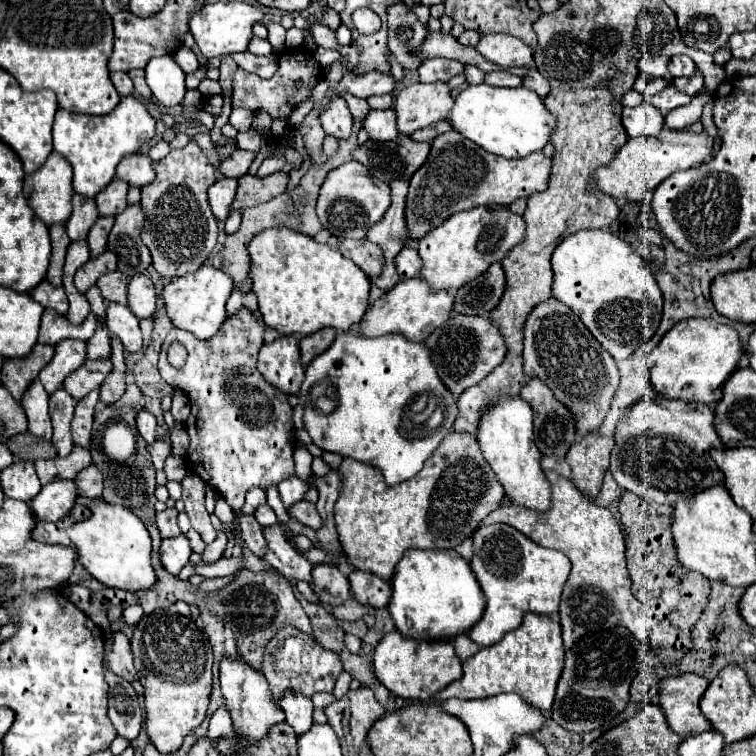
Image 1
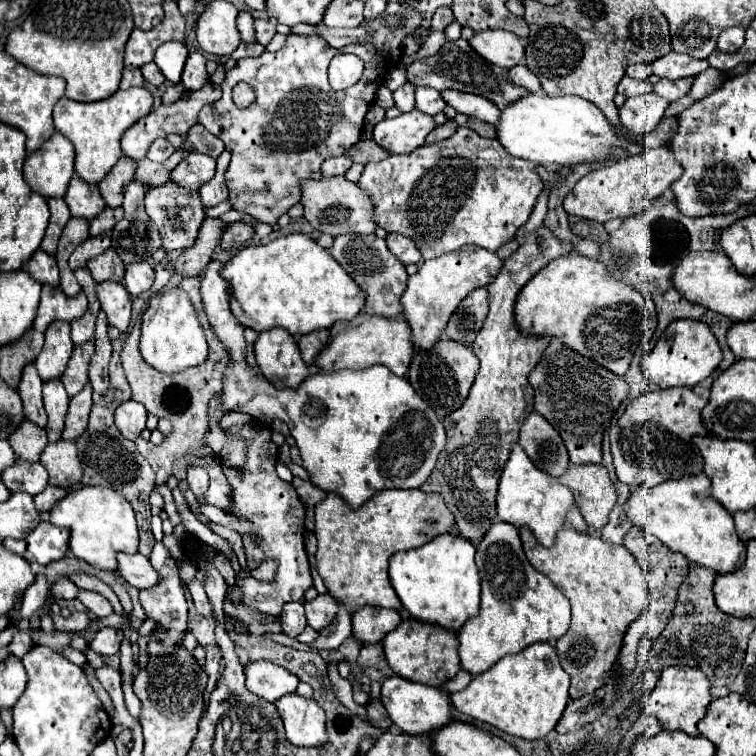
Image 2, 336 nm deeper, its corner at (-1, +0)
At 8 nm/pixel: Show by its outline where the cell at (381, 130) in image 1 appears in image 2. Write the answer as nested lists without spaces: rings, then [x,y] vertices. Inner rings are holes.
[[[409,81],[405,85],[401,85],[395,93],[393,93],[395,105],[401,111],[411,111],[415,107],[415,85],[411,85]]]

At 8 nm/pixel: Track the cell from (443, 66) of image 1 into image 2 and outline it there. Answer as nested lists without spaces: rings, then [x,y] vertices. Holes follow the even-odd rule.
[[[417,87],[415,109],[419,109],[421,113],[427,113],[427,115],[437,115],[443,111],[443,107],[445,107],[445,103],[443,103],[439,91],[435,91],[431,87]]]

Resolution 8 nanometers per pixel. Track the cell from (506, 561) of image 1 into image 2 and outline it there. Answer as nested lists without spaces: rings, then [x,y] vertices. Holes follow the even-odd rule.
[[[503,521],[491,525],[491,529],[487,531],[487,535],[477,547],[477,567],[479,567],[479,577],[481,577],[481,609],[479,609],[479,615],[467,619],[465,625],[457,633],[461,669],[465,669],[471,675],[481,675],[505,655],[519,653],[525,647],[539,643],[539,641],[555,643],[559,637],[567,633],[569,623],[571,623],[569,601],[543,573],[531,567],[531,563],[527,561],[521,549],[519,531],[513,525],[507,525]]]

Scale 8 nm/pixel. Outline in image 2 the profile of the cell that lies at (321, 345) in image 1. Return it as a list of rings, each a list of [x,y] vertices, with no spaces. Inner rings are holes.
[[[321,329],[321,331],[313,331],[313,333],[307,333],[307,335],[301,335],[297,337],[297,345],[299,345],[299,351],[303,355],[303,361],[311,367],[315,363],[315,357],[319,355],[321,347],[327,343],[329,339],[329,331],[327,329]]]

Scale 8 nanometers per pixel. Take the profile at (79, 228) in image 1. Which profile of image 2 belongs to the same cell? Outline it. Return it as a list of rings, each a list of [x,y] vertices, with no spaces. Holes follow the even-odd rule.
[[[73,175],[73,179],[69,181],[69,189],[63,199],[69,205],[69,211],[73,217],[93,219],[105,209],[105,201],[99,193],[99,187],[85,183],[77,175]]]

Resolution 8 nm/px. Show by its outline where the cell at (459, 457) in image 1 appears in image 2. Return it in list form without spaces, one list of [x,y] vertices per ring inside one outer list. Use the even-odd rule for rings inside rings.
[[[387,489],[379,491],[355,511],[339,495],[329,493],[315,507],[317,573],[321,575],[327,593],[335,597],[335,601],[349,605],[349,613],[367,605],[403,611],[403,605],[389,583],[389,557],[399,551],[421,547],[431,541],[431,537],[451,531],[453,525],[453,515],[439,493]]]

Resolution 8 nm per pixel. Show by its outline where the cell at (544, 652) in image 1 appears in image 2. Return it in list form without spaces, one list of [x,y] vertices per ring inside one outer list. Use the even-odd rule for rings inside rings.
[[[535,643],[517,655],[503,657],[489,671],[475,675],[463,691],[451,695],[457,711],[527,741],[543,739],[553,731],[567,701],[569,675],[559,665],[555,647],[549,643]]]

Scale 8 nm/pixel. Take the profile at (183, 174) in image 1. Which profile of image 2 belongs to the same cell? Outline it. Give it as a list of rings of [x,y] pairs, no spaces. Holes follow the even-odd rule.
[[[165,183],[161,187],[149,189],[145,195],[145,209],[151,221],[159,227],[161,241],[163,241],[163,251],[175,251],[175,249],[187,249],[195,243],[199,227],[205,219],[203,205],[199,201],[197,191],[189,191],[179,187],[177,183]]]

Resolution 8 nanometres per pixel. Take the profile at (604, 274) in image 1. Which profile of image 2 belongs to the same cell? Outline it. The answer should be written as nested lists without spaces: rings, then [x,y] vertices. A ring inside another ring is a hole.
[[[569,253],[551,261],[525,285],[515,303],[515,315],[523,331],[557,337],[583,357],[623,377],[641,343],[647,309],[643,295],[611,277],[599,261]]]

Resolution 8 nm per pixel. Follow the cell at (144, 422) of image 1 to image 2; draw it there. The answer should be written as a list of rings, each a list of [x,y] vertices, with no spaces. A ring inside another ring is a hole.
[[[133,399],[121,403],[115,409],[115,425],[121,431],[121,435],[131,441],[135,441],[141,435],[141,431],[145,429],[145,421],[147,421],[147,411]]]

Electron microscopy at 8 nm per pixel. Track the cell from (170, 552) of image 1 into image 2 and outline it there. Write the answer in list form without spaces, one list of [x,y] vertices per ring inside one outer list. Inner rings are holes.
[[[119,553],[117,555],[117,573],[133,587],[137,589],[149,589],[151,585],[159,583],[157,571],[151,567],[149,559],[143,557],[141,553],[127,555]]]

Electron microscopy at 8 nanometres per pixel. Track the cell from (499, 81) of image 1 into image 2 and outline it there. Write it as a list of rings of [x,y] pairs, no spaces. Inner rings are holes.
[[[441,91],[441,97],[447,105],[455,107],[459,113],[469,115],[469,117],[477,117],[485,123],[491,125],[499,125],[499,109],[495,109],[495,105],[491,101],[487,101],[485,97],[477,97],[473,93],[463,93],[463,91]]]

